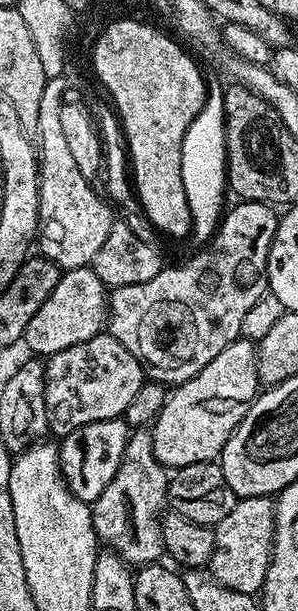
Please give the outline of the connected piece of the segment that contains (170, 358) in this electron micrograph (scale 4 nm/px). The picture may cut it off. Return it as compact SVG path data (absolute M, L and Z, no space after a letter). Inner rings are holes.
M239 201L236 204L220 219L211 242L196 250L196 255L184 267L167 265L153 277L153 281L110 288L107 300L109 333L137 357L148 380L178 385L193 378L213 361L213 357L217 357L217 353L243 335L241 321L245 321L245 313L268 294L267 257L281 218L280 212L269 203Z

